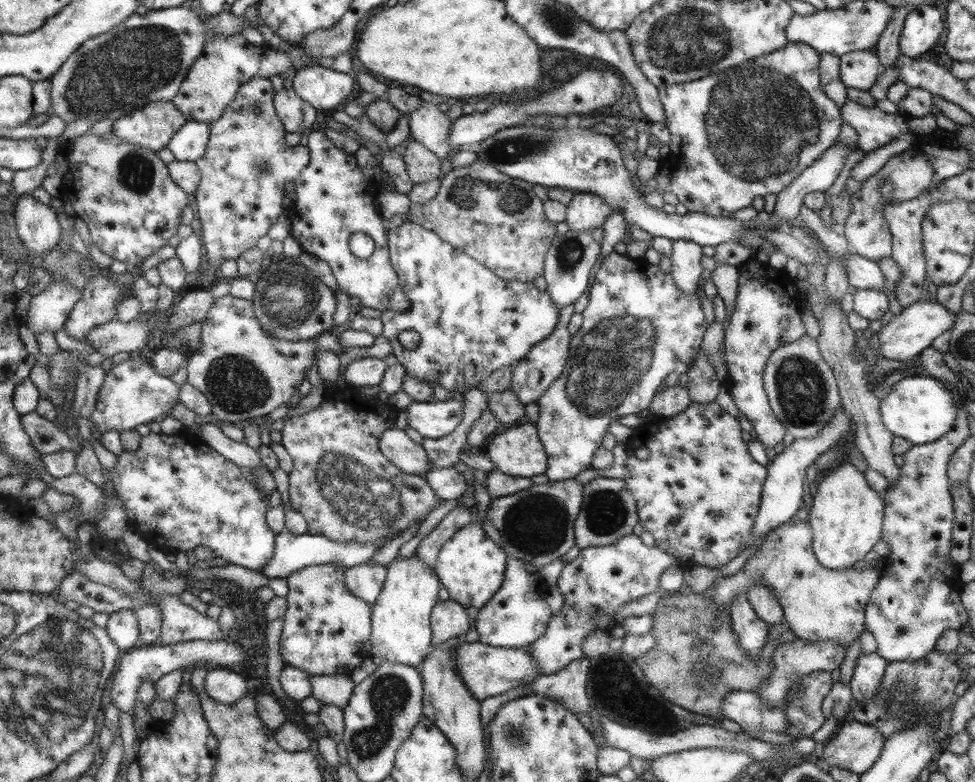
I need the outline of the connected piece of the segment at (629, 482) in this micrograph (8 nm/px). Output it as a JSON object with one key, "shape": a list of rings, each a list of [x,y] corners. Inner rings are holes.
{"shape":[[[715,401],[701,404],[692,402],[685,410],[678,412],[675,416],[669,418],[665,417],[651,417],[646,422],[637,425],[633,428],[632,435],[625,441],[625,450],[627,451],[627,460],[624,467],[627,474],[625,478],[626,489],[634,497],[635,504],[637,504],[638,522],[642,526],[642,530],[650,532],[653,536],[654,544],[661,550],[670,553],[683,562],[691,560],[693,564],[699,566],[707,566],[715,568],[727,564],[729,560],[735,558],[742,549],[745,549],[750,544],[750,534],[754,524],[754,516],[757,515],[758,506],[761,502],[762,483],[766,480],[766,466],[761,466],[755,462],[745,448],[745,442],[741,438],[741,430],[739,430],[739,422],[731,415],[723,411]]]}

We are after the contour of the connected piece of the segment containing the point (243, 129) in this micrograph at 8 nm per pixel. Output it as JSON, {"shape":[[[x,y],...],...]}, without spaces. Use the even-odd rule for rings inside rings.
{"shape":[[[251,78],[241,85],[236,100],[233,100],[225,114],[219,120],[211,123],[211,140],[206,156],[196,162],[201,171],[201,184],[194,194],[198,218],[202,226],[202,240],[207,251],[209,269],[206,270],[205,281],[196,289],[209,289],[222,276],[222,264],[227,259],[235,260],[254,248],[257,240],[267,234],[269,226],[281,214],[281,198],[283,198],[283,180],[285,170],[285,142],[279,117],[274,112],[274,88],[269,79]]]}

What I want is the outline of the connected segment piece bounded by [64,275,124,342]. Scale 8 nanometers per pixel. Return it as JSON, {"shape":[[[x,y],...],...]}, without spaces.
{"shape":[[[110,276],[93,277],[84,288],[82,297],[65,323],[64,330],[71,337],[86,342],[88,334],[94,328],[117,318],[118,304],[124,296],[122,287]]]}

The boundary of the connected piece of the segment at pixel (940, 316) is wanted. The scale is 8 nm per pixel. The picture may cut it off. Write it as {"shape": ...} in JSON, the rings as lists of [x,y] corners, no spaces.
{"shape":[[[918,300],[909,307],[903,308],[887,325],[881,327],[876,333],[879,341],[880,354],[887,360],[909,360],[918,356],[924,348],[931,347],[931,342],[942,332],[952,328],[949,310],[945,309],[936,300]]]}

